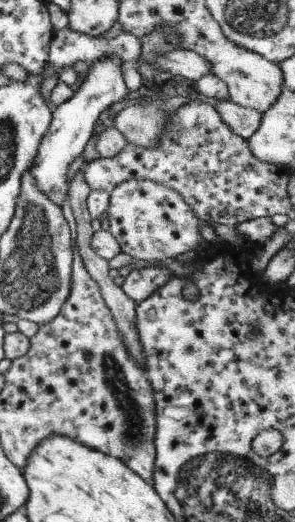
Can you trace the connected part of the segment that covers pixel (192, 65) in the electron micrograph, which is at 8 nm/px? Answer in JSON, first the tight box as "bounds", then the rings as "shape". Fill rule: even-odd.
{"bounds":[152,50,211,81],"shape":[[[172,50],[171,52],[159,53],[152,63],[159,71],[167,71],[172,76],[180,75],[190,81],[211,73],[209,61],[192,50]]]}

